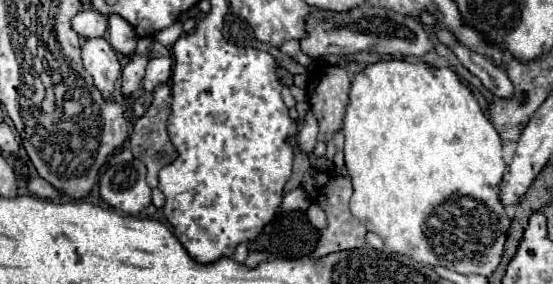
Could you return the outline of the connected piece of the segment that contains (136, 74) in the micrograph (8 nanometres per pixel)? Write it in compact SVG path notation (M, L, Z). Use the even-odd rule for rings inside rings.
M135 55L135 57L123 67L123 73L121 73L121 93L123 93L123 97L131 97L131 95L141 87L147 61L149 61L147 57Z

